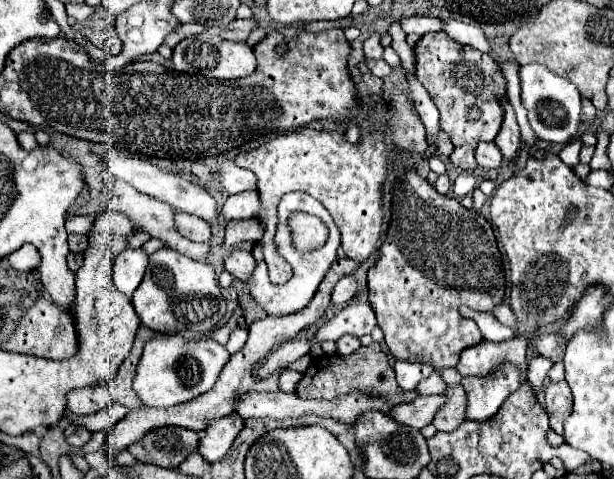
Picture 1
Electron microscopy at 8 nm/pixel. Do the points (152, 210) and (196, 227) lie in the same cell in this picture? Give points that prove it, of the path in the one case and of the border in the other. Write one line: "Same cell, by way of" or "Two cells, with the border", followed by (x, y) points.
Two cells, with the border (175, 213), (175, 227), (177, 228), (177, 233), (180, 233), (182, 236), (185, 236), (186, 238), (189, 238), (190, 240), (199, 243), (209, 243)

